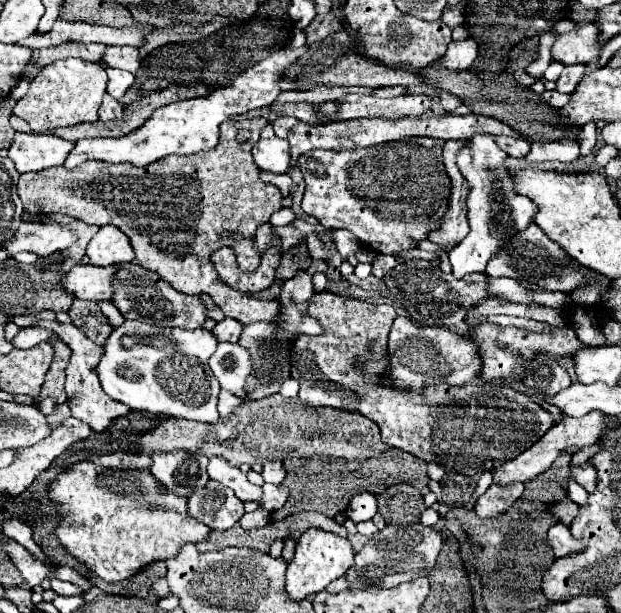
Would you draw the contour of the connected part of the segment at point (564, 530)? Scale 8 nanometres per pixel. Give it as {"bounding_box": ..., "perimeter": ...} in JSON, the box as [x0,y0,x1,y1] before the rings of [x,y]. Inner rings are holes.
{"bounding_box":[549,523,585,557],"perimeter":[[[557,523],[549,529],[549,545],[555,551],[555,557],[565,557],[569,553],[579,553],[585,549],[585,541],[573,537],[569,527],[563,523]]]}

